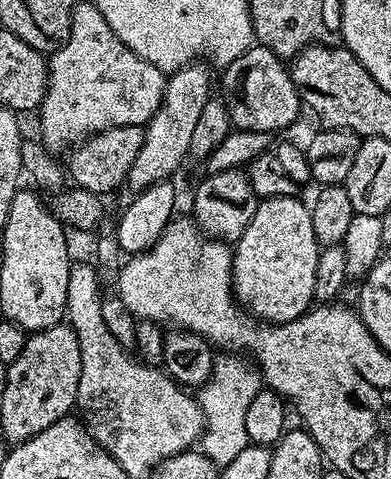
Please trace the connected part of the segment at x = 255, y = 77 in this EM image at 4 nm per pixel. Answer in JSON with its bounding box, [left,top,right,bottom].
[221,45,301,133]

